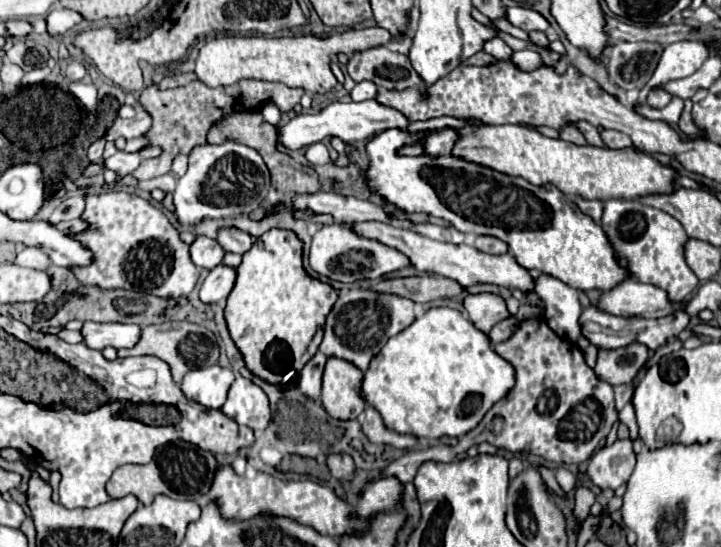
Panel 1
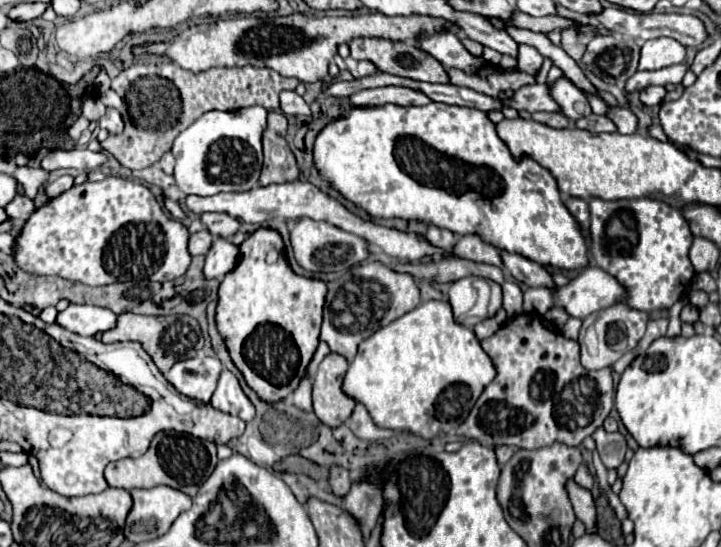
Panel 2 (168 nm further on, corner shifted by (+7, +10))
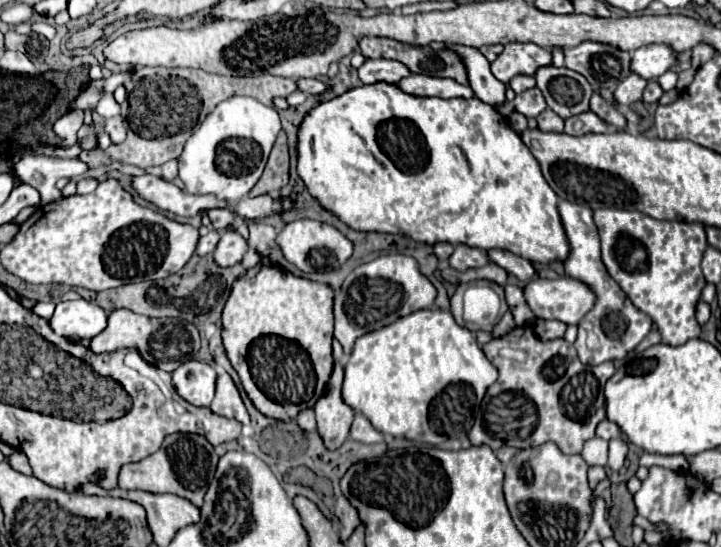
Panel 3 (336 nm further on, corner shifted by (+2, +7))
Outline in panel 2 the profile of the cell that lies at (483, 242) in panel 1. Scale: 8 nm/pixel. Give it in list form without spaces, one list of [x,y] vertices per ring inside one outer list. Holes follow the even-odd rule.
[[[459,236],[451,248],[451,254],[457,258],[473,260],[473,262],[485,262],[485,264],[495,264],[501,266],[501,256],[499,250],[493,248],[491,244],[485,244],[479,236]]]

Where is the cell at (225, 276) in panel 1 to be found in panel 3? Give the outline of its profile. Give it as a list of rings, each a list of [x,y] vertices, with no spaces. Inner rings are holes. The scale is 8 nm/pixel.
[[[226,229],[214,249],[214,261],[220,267],[234,267],[242,261],[246,251],[248,251],[246,239],[238,235],[234,229]]]

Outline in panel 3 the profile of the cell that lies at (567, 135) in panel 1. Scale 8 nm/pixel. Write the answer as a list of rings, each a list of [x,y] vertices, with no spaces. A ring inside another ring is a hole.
[[[544,109],[544,111],[538,115],[538,129],[540,129],[540,131],[562,133],[562,127],[564,127],[564,119],[558,117],[558,115],[554,115],[554,111]]]

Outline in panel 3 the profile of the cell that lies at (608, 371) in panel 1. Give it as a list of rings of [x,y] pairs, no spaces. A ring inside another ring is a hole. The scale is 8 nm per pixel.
[[[560,201],[558,211],[560,211],[560,217],[562,217],[562,225],[566,229],[566,237],[568,237],[570,247],[572,247],[568,259],[564,261],[566,275],[574,277],[578,281],[584,281],[598,295],[594,309],[584,317],[584,321],[594,323],[594,333],[598,337],[598,349],[588,349],[586,329],[584,329],[584,323],[580,323],[578,325],[580,327],[578,329],[578,339],[574,341],[578,357],[584,365],[600,365],[604,361],[624,359],[650,333],[652,319],[646,313],[642,313],[640,309],[636,309],[630,303],[630,299],[626,297],[626,293],[618,287],[618,283],[614,279],[610,279],[610,275],[606,273],[606,267],[600,259],[600,239],[598,239],[598,229],[594,227],[594,221],[592,221],[592,209],[586,207],[586,205],[570,203],[570,201]]]

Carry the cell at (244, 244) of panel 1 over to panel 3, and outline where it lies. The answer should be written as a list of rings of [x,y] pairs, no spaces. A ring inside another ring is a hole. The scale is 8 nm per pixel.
[[[210,209],[208,217],[218,233],[222,233],[234,225],[234,213],[230,209]]]

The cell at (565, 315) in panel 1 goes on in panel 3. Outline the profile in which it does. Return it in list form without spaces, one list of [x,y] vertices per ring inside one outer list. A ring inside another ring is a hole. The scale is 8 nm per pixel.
[[[492,249],[492,251],[488,251],[488,257],[490,257],[490,261],[494,261],[500,267],[504,267],[508,273],[516,275],[524,283],[536,277],[536,271],[534,271],[532,263],[528,259],[522,259],[522,257],[514,255],[514,253],[510,253],[510,251]]]

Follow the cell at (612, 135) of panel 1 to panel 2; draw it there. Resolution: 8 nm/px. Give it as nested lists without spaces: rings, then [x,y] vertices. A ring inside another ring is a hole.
[[[591,114],[587,118],[581,118],[575,122],[577,128],[583,128],[583,130],[589,130],[589,132],[615,132],[617,126],[613,124],[611,118],[607,116],[597,116],[597,114]]]

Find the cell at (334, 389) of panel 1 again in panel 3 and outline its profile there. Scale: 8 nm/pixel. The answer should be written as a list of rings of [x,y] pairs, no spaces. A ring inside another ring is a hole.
[[[260,257],[258,265],[234,281],[222,311],[226,355],[256,409],[286,421],[318,401],[314,407],[318,433],[328,449],[346,441],[354,419],[354,409],[344,403],[340,393],[344,367],[334,363],[332,369],[332,299],[334,293],[328,285],[294,277],[272,265],[270,257]]]

